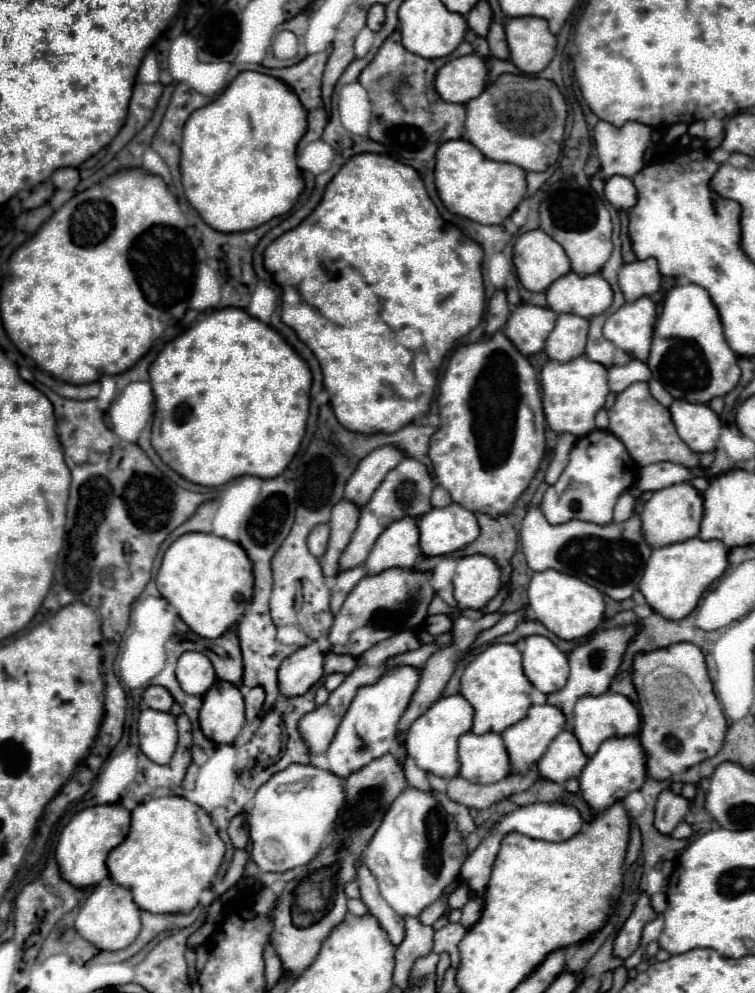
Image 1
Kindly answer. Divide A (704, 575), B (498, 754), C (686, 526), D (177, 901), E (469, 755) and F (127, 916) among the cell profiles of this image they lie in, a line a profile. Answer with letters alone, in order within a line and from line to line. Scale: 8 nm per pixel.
A
B E
C
D
F

